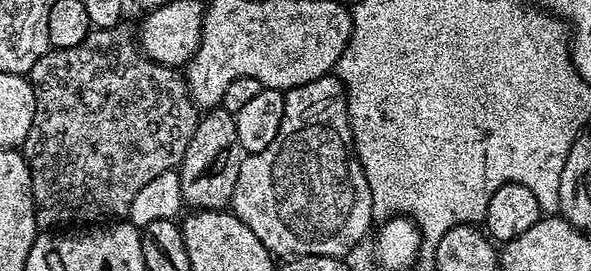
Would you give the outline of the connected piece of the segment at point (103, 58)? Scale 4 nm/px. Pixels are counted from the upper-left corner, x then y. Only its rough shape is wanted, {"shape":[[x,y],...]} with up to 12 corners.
{"shape":[[126,27],[31,67],[40,229],[126,217],[201,119]]}

